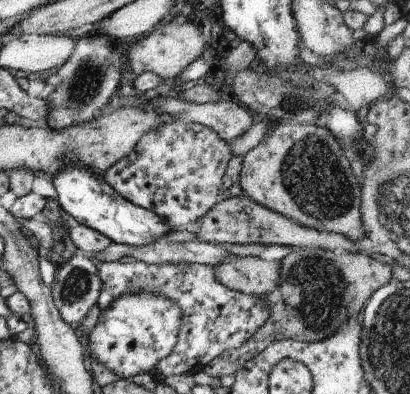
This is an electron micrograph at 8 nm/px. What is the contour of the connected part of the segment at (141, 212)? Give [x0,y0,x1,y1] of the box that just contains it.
[52,160,170,247]

